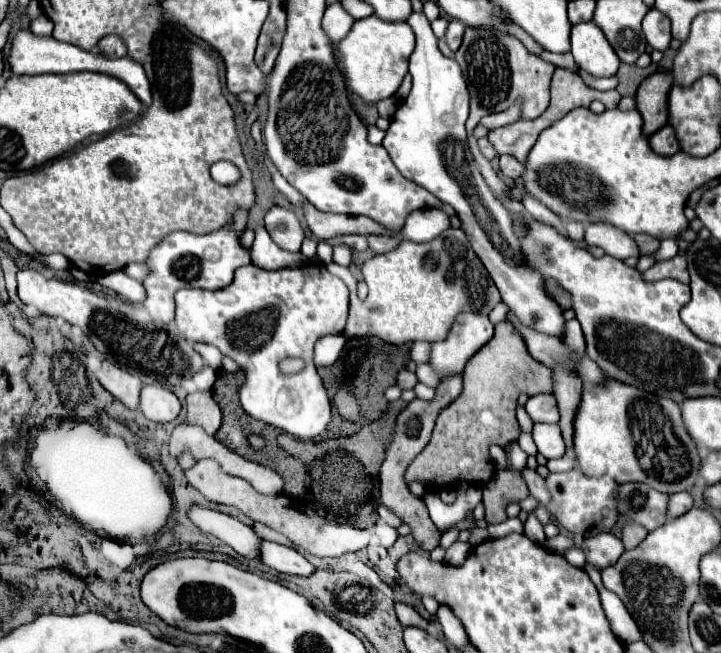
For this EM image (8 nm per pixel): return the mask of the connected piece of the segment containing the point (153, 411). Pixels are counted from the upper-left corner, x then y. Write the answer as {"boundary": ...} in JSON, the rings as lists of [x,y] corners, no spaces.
{"boundary":[[[149,384],[141,390],[141,412],[153,422],[171,422],[181,412],[179,398],[163,384]]]}

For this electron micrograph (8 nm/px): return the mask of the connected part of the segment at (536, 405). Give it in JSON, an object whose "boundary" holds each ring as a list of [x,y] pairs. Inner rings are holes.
{"boundary":[[[537,394],[525,406],[533,422],[559,422],[559,408],[553,394]]]}

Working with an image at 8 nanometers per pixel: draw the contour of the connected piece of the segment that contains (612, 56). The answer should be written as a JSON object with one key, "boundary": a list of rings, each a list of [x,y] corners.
{"boundary":[[[595,22],[575,24],[571,30],[571,54],[581,70],[593,76],[613,76],[621,64],[603,30]]]}

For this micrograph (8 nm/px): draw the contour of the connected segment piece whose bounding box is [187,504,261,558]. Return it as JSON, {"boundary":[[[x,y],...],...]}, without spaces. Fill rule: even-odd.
{"boundary":[[[191,506],[187,512],[189,520],[205,534],[211,534],[231,546],[235,552],[247,558],[257,558],[259,556],[259,542],[261,538],[243,522],[229,514],[221,514],[217,510],[205,508],[205,506]]]}

